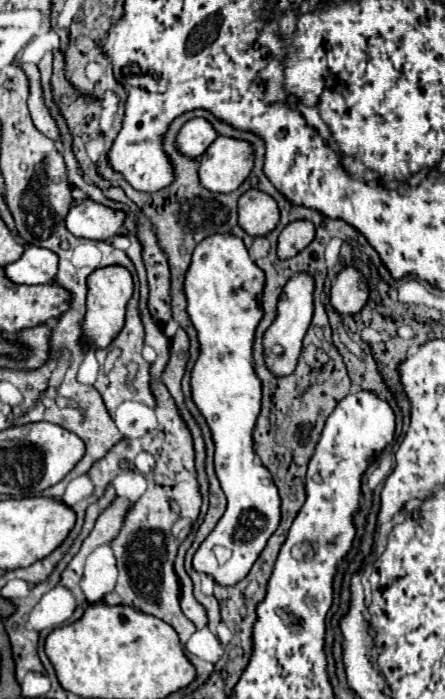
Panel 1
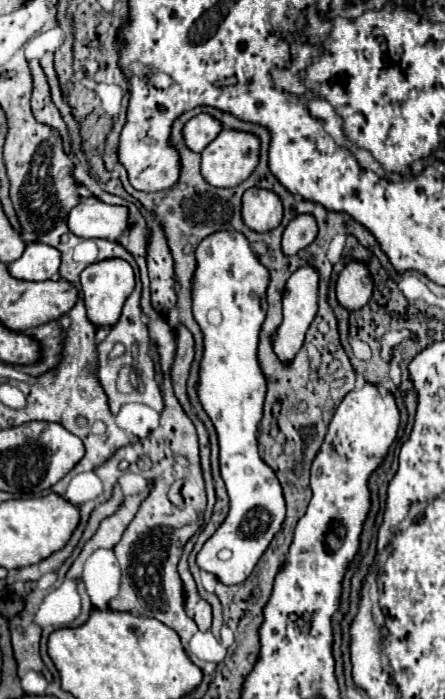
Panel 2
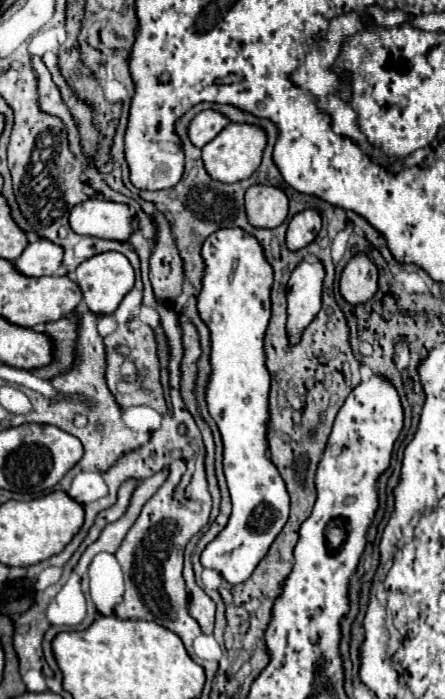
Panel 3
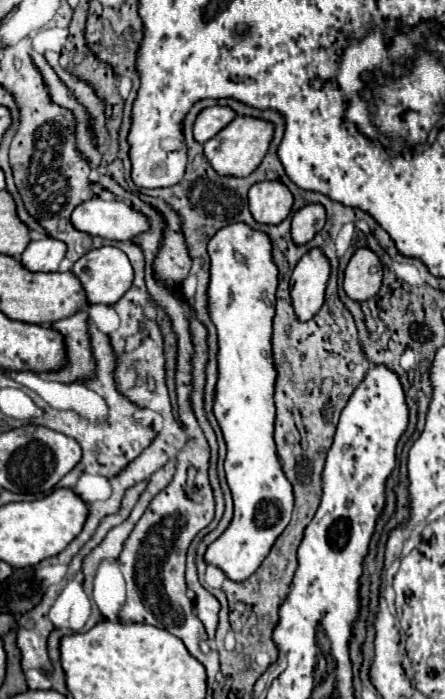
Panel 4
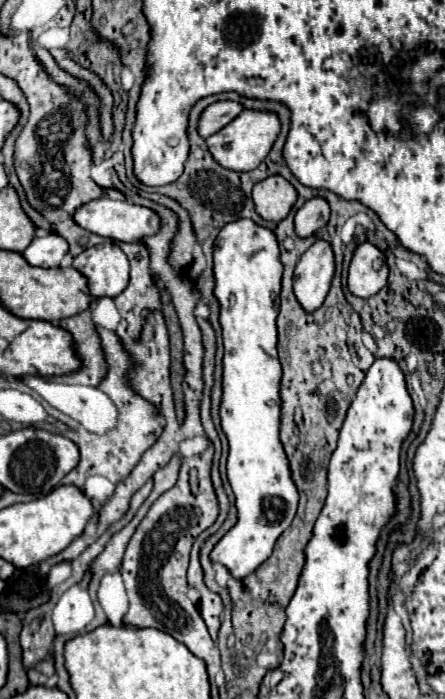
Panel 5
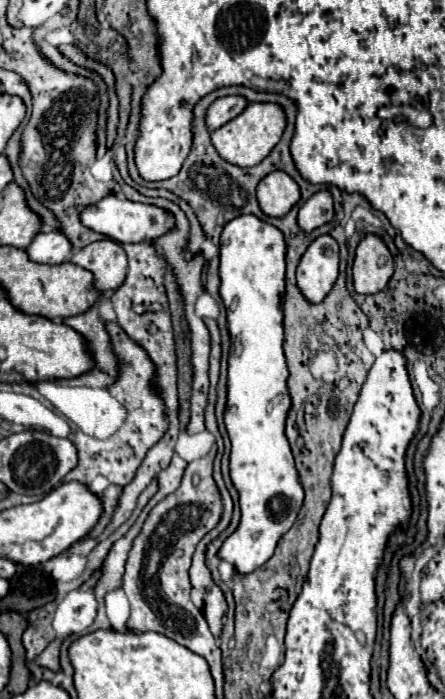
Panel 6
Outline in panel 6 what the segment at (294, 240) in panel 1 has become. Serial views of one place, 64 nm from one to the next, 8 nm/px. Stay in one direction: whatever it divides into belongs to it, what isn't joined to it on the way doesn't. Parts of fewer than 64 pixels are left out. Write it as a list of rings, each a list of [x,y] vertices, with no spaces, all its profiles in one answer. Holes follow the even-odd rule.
[[[328,190],[316,192],[302,204],[298,212],[298,224],[304,232],[312,232],[314,228],[330,222],[332,218],[334,218],[334,198]]]

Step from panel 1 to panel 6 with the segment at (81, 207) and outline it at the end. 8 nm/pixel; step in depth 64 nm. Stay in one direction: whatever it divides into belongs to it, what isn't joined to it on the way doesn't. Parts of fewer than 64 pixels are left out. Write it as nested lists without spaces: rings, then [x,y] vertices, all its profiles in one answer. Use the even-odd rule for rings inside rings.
[[[110,194],[106,198],[102,198],[98,204],[86,206],[80,214],[80,220],[84,226],[92,228],[94,232],[100,232],[120,244],[126,242],[152,242],[156,238],[160,238],[162,234],[170,232],[174,228],[174,216],[172,212],[154,206],[154,204],[140,204],[140,202],[132,202],[132,200],[120,200],[118,196]]]

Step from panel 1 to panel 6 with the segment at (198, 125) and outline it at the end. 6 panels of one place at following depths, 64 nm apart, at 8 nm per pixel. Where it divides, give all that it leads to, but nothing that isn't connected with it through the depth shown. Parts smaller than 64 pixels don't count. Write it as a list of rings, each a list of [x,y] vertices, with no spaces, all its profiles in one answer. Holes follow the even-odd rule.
[[[224,96],[224,98],[218,98],[208,108],[208,114],[206,114],[208,130],[212,132],[212,130],[224,126],[232,118],[236,118],[246,106],[248,106],[248,100],[244,96]]]

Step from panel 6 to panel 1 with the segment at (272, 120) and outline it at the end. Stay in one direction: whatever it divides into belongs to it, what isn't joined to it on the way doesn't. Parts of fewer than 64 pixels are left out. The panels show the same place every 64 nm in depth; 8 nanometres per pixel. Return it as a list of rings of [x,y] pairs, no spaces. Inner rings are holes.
[[[218,136],[200,156],[200,182],[212,192],[236,190],[252,172],[254,148],[246,140]]]

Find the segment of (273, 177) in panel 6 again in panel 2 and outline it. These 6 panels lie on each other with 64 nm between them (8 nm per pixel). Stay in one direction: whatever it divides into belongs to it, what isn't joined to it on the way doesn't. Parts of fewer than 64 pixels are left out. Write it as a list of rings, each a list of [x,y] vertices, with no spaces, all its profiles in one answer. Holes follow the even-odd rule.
[[[248,188],[242,196],[242,218],[244,224],[254,232],[268,232],[280,226],[284,216],[282,200],[276,192],[264,188]]]

